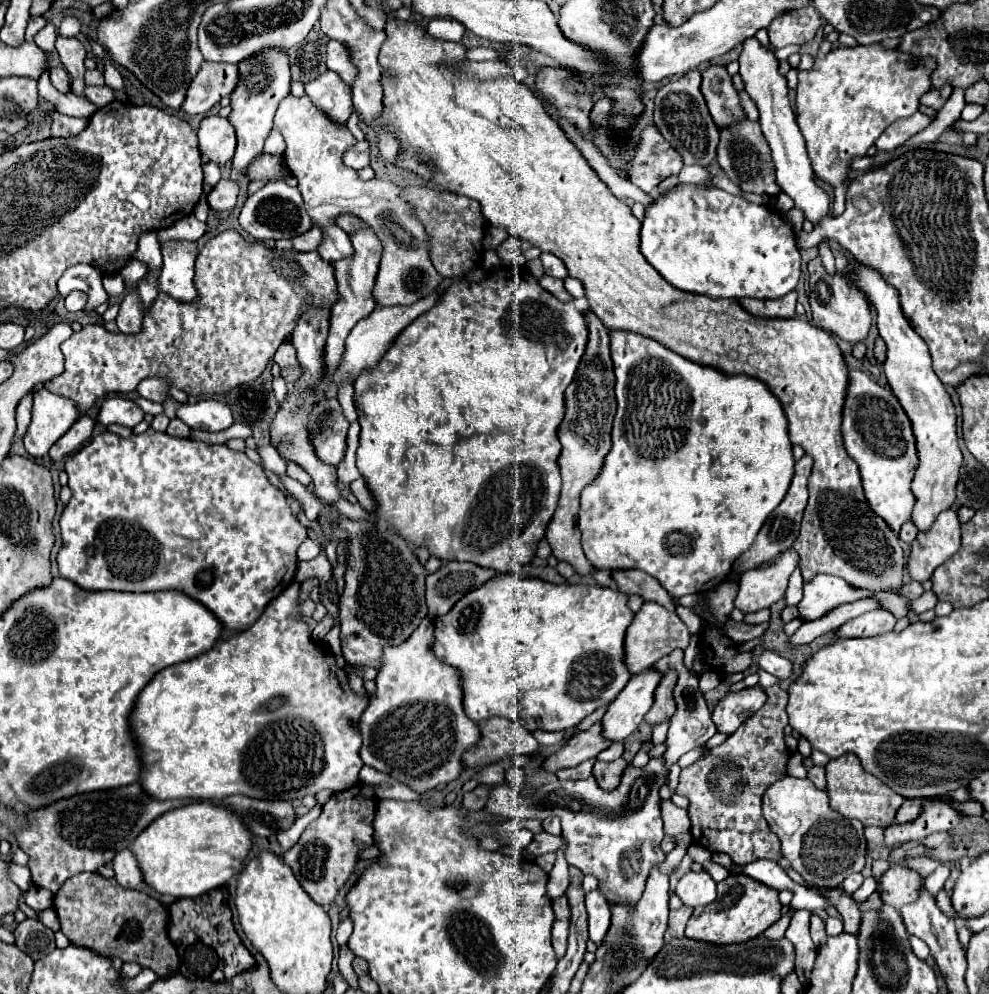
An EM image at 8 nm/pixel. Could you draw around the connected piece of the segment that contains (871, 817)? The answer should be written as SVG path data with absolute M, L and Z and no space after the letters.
M843 754L833 758L825 766L827 770L827 794L831 798L831 808L845 818L855 818L865 826L881 826L887 828L893 824L897 810L905 802L903 796L895 794L887 784L883 784L873 774L867 774L861 768L861 762L855 754Z

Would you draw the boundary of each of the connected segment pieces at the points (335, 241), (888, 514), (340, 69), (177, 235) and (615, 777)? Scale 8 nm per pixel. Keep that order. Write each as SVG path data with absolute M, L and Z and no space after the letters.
M327 226L323 228L323 242L321 246L317 248L317 252L321 254L323 260L327 262L337 262L337 260L343 260L343 258L351 258L353 256L353 246L351 246L351 240L349 236L339 228L339 226Z
M855 368L847 370L847 400L843 404L841 436L847 454L859 466L869 508L883 518L893 532L899 532L901 524L911 520L915 504L915 498L911 496L911 480L919 458L911 422L889 388L879 386L873 378Z
M329 40L327 44L327 68L339 74L339 78L343 78L349 86L357 76L357 68L351 62L351 52L343 42L337 42L337 40Z
M193 214L177 220L173 226L165 228L165 230L157 230L157 240L159 244L165 244L167 240L187 240L187 242L195 242L205 234L207 226L203 222L199 222Z
M619 758L615 762L595 762L593 776L603 790L613 790L619 786L625 766L627 766L627 762L623 758Z

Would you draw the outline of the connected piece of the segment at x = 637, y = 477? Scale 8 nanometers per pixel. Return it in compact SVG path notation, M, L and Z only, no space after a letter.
M609 330L611 336L611 360L615 370L615 396L617 396L617 414L613 424L613 446L611 452L605 458L605 466L595 482L591 482L581 492L581 512L579 512L579 530L581 530L581 546L587 556L587 560L597 570L643 570L673 596L685 596L685 594L699 594L715 588L721 584L731 568L733 562L747 552L747 548L753 544L759 528L763 526L765 518L777 508L777 504L787 494L787 488L793 478L793 452L791 452L791 440L787 436L787 418L779 404L779 400L763 386L761 380L749 378L749 376L727 376L723 372L717 372L709 366L699 366L673 350L665 348L663 344L643 338L641 334L627 332L627 330Z

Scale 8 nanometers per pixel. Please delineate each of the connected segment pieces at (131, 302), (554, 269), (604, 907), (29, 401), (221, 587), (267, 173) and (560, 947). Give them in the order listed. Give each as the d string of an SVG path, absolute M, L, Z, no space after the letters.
M131 292L121 302L119 316L115 322L123 334L137 334L141 330L141 320L143 320L143 314L141 314L139 296L137 296L137 292Z
M543 252L543 254L541 254L541 262L543 262L545 274L549 274L549 276L553 276L553 278L561 278L561 280L567 278L567 268L565 268L565 264L563 264L557 256Z
M599 890L585 894L585 906L589 914L589 938L595 944L601 944L603 936L607 934L607 928L611 924L611 910L607 900L601 896Z
M29 392L17 406L17 414L15 414L15 420L17 420L17 430L13 434L13 440L11 444L15 444L19 438L23 438L25 430L27 430L27 424L31 420L31 406L33 406L33 394Z
M153 428L145 430L143 434L131 434L129 438L119 438L111 432L101 432L95 436L87 446L83 446L79 452L67 458L65 470L69 474L69 488L73 492L71 500L63 508L63 514L59 518L63 546L57 556L59 572L63 578L75 582L77 586L85 590L123 590L123 592L155 592L155 590L177 590L187 594L189 598L201 602L219 618L223 628L229 630L247 630L265 610L265 606L287 588L297 570L297 548L307 538L307 528L299 524L299 520L293 516L285 494L275 488L269 478L265 476L263 468L253 464L243 452L229 450L227 446L213 446L203 444L191 438L173 438L165 432L157 432Z
M261 154L247 172L249 180L261 180L261 178L283 178L285 176L285 164L279 156L271 154Z
M555 920L553 924L553 948L557 958L561 958L567 950L567 936L569 936L569 920Z

